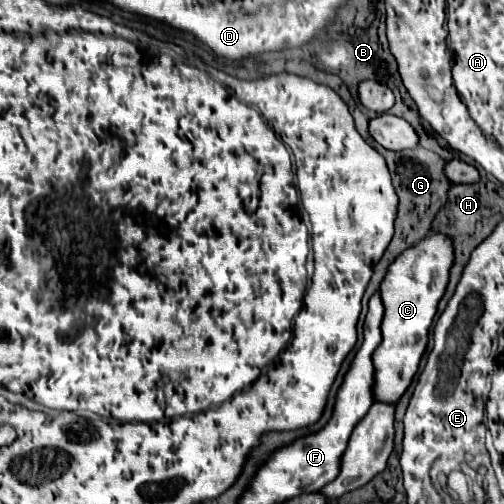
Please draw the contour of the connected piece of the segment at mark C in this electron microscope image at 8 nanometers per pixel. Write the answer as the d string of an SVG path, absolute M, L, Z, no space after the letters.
M444 234L426 236L420 244L404 250L388 268L388 274L380 286L380 298L384 304L382 344L372 354L374 362L374 402L396 404L410 386L420 358L428 344L428 328L436 314L436 306L446 290L450 266L454 262L452 240Z

